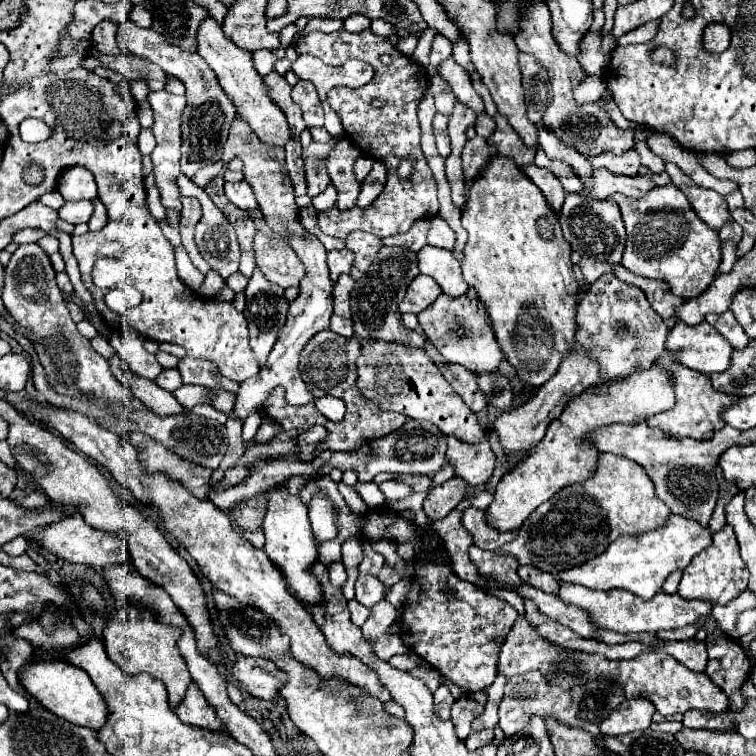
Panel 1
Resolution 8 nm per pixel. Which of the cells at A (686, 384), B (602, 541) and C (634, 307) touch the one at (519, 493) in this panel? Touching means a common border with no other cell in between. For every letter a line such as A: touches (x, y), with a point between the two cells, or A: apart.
A: touches (673, 392)
B: touches (559, 490)
C: touches (633, 372)

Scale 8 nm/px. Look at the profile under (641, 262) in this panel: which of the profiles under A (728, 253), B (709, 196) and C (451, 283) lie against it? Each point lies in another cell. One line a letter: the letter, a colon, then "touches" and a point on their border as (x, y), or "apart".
A: touches (720, 251)
B: touches (692, 207)
C: apart

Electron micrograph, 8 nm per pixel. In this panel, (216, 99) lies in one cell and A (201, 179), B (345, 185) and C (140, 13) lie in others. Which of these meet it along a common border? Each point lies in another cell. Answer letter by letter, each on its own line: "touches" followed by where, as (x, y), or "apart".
A: touches (204, 165)
B: apart
C: touches (139, 25)

